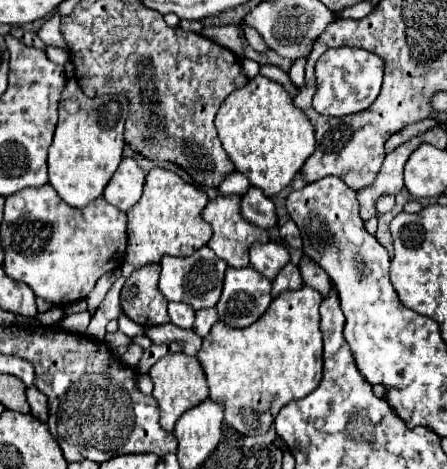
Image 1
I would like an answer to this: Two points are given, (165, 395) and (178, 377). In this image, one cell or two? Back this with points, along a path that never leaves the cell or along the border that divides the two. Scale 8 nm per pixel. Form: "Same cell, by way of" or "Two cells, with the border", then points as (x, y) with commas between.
Same cell, by way of (173, 387)

